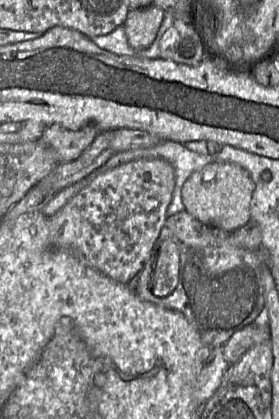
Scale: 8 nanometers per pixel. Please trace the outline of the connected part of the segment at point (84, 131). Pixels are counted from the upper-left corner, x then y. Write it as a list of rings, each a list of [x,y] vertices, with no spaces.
[[[91,124],[76,131],[59,125],[47,125],[40,140],[55,152],[57,164],[59,164],[78,159],[93,142],[97,133],[98,130]]]

